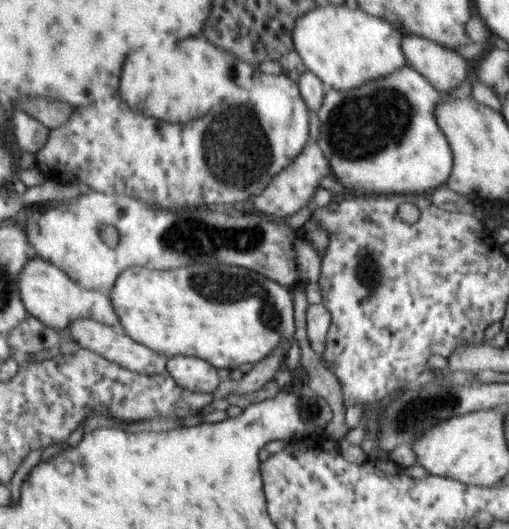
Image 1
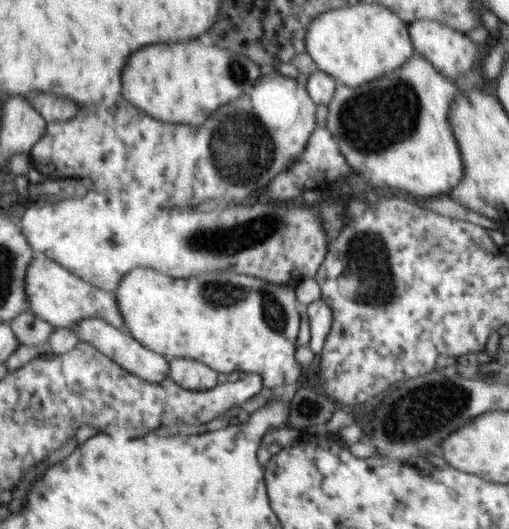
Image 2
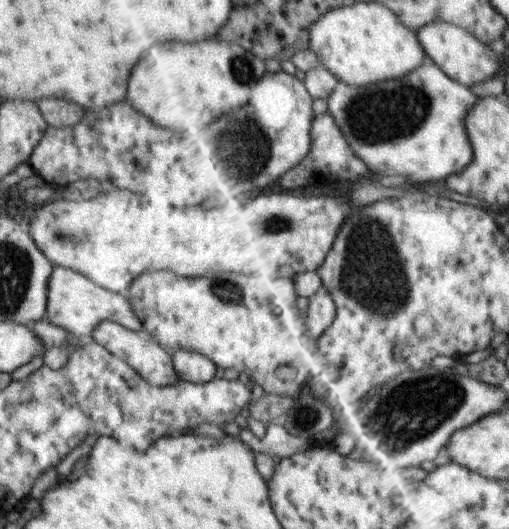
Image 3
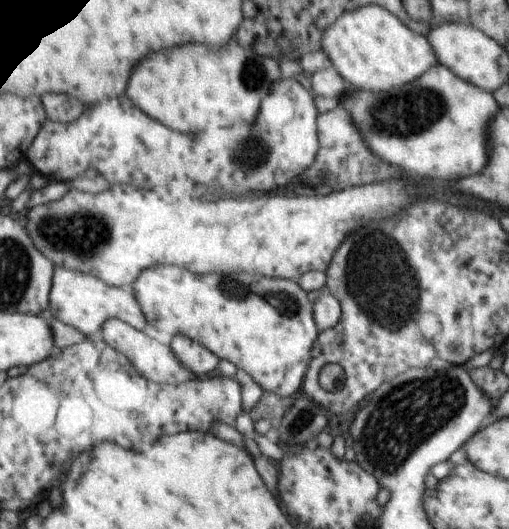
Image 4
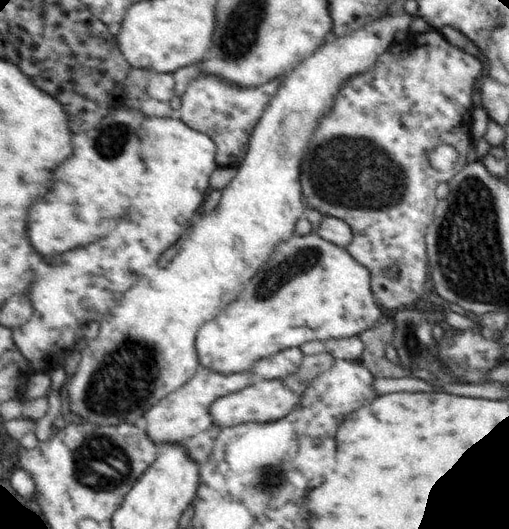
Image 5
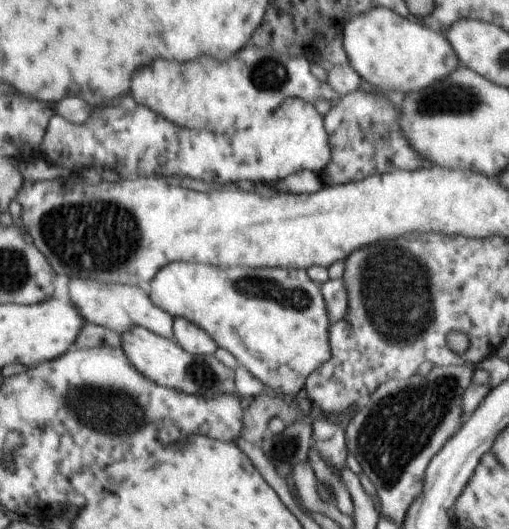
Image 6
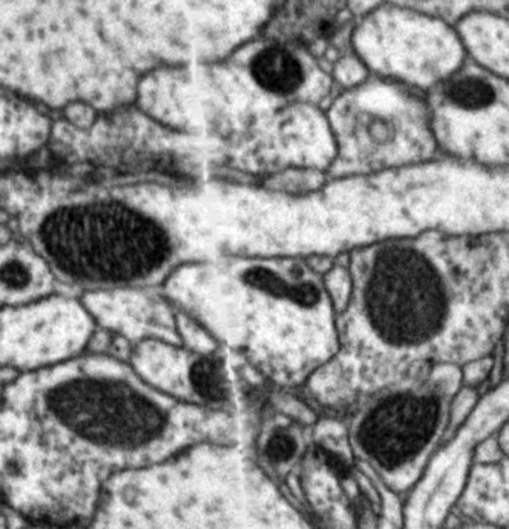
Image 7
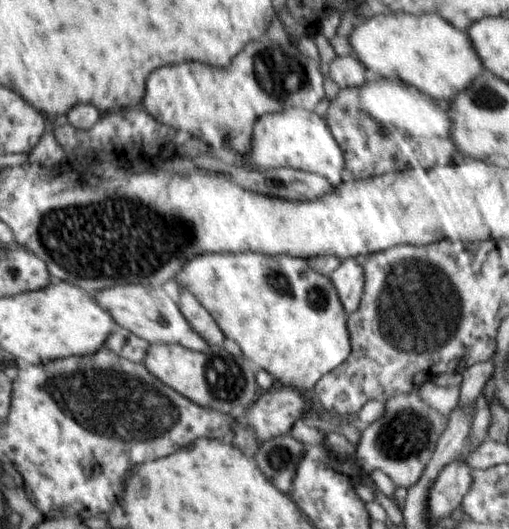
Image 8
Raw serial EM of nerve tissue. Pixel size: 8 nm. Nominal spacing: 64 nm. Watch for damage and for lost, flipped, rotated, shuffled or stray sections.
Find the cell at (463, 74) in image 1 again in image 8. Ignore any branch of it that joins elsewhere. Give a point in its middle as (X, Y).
(508, 51)

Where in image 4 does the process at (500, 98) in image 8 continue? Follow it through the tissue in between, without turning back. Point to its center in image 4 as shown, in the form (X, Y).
(437, 128)

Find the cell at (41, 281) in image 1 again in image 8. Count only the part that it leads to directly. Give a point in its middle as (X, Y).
(147, 312)

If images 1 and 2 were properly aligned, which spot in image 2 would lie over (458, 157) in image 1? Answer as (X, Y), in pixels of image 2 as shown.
(457, 161)

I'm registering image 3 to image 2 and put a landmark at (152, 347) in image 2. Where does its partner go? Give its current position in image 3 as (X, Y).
(153, 345)

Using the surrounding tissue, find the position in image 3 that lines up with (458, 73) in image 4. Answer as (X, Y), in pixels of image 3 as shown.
(456, 70)

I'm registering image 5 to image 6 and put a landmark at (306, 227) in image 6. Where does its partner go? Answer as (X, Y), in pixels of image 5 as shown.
(258, 201)

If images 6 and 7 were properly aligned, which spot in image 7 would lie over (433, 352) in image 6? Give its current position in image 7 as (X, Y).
(433, 347)

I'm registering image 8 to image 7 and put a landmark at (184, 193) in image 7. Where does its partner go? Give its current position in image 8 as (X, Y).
(176, 183)

